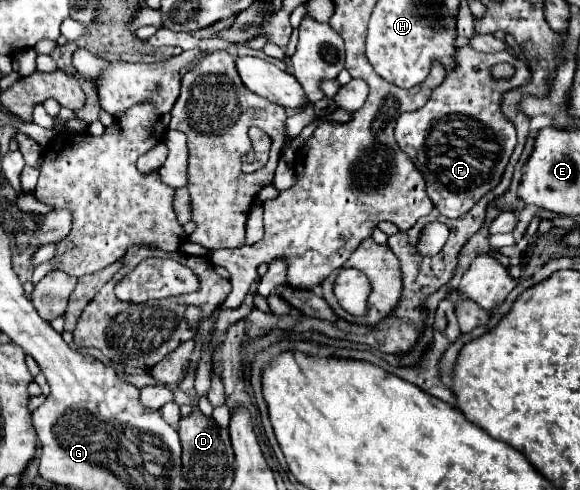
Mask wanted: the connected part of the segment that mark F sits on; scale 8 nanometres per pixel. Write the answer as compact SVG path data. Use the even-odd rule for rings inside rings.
M469 45L461 47L455 51L455 67L447 71L445 81L433 89L429 101L413 113L403 113L397 121L395 127L395 139L399 143L399 147L403 151L407 151L409 157L413 157L415 167L423 173L425 181L427 181L427 195L433 201L435 209L445 215L445 217L461 217L465 215L475 201L479 201L489 189L493 189L499 181L501 175L505 171L505 165L515 149L515 127L511 125L511 121L507 121L499 109L501 103L501 95L507 89L525 85L529 81L529 69L527 65L513 57L507 51L499 51L499 53L479 53L473 51ZM497 63L511 63L515 67L513 77L509 79L495 79L491 75L493 65Z

